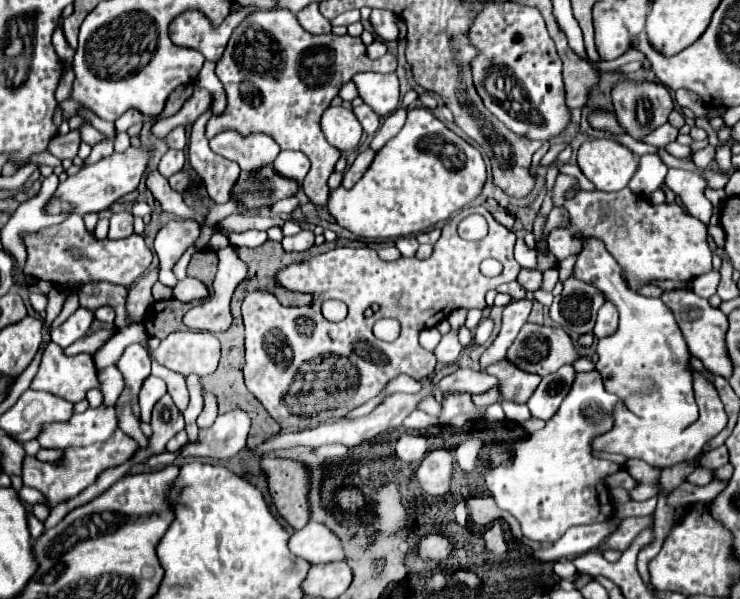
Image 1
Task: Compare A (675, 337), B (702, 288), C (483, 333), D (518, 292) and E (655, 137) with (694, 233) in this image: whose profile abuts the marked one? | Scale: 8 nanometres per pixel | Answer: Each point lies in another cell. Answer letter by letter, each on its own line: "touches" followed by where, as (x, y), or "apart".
A: touches (605, 248)
B: touches (700, 274)
C: apart
D: apart
E: apart

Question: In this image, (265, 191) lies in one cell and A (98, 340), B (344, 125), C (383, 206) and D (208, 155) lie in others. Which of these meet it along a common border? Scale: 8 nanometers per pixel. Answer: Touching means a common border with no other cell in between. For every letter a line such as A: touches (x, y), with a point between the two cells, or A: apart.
A: apart
B: apart
C: apart
D: touches (235, 184)

